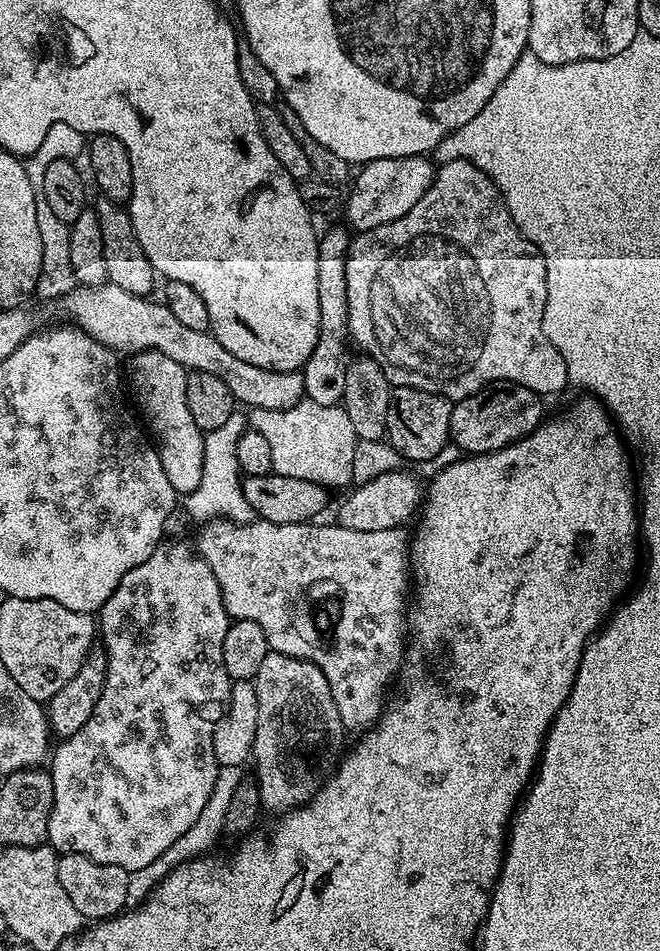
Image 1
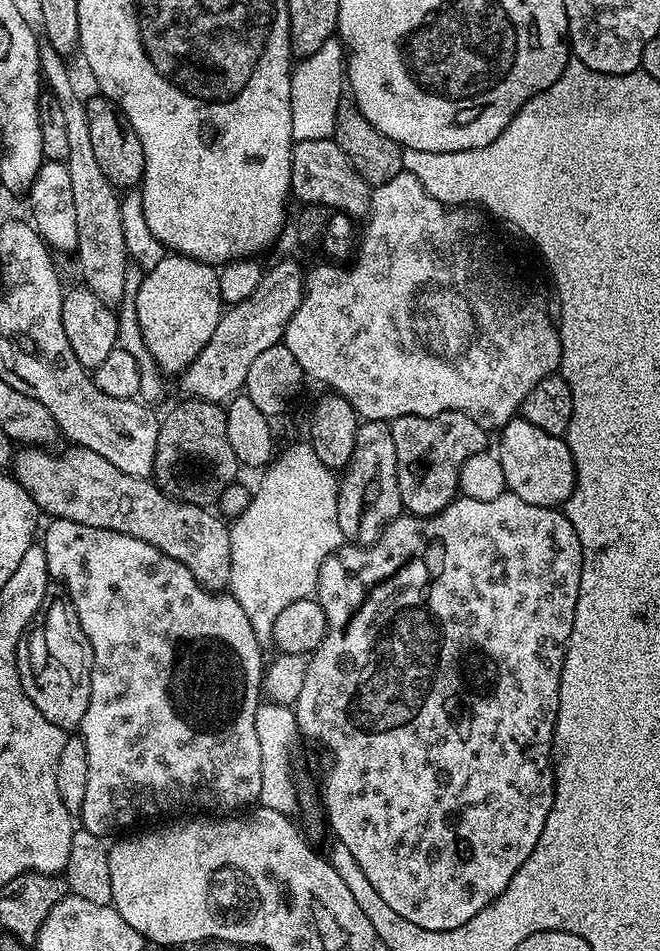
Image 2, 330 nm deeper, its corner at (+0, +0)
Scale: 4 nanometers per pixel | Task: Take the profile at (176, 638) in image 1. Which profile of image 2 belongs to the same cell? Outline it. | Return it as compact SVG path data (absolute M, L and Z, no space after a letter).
M52 518L47 522L49 524L45 528L43 525L42 528L42 543L48 575L55 583L67 590L70 602L80 619L82 630L92 647L90 706L86 706L86 714L78 729L86 746L86 762L90 762L86 799L82 801L78 813L79 823L80 820L84 823L81 824L83 831L95 836L112 838L128 830L123 828L128 828L139 820L148 820L151 816L168 818L173 814L191 813L188 812L191 808L196 814L228 814L233 810L247 809L249 807L247 804L251 800L259 801L262 790L262 750L258 746L258 730L254 730L254 718L256 709L262 703L262 673L266 667L266 660L265 657L260 657L262 641L256 637L254 626L250 626L250 618L246 618L242 606L238 606L238 602L231 594L225 594L223 591L208 591L197 582L194 574L190 574L190 570L186 570L186 566L182 566L182 562L162 554L162 550L138 538L130 538L130 534L118 534L114 530L82 526L78 522L69 520Z

